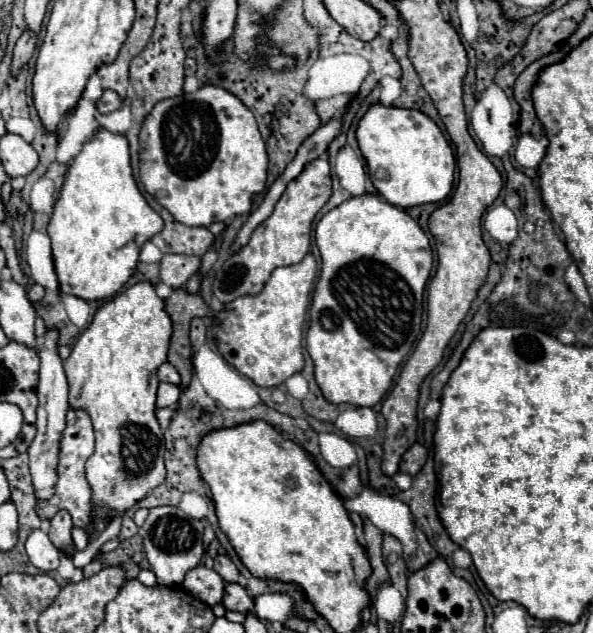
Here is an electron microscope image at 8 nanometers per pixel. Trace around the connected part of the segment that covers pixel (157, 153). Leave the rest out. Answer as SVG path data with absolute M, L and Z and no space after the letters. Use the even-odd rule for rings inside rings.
M204 85L200 87L196 93L184 93L178 99L164 99L162 103L158 103L158 107L154 107L154 111L146 117L144 125L142 125L142 133L140 133L140 179L142 185L146 187L146 191L150 195L154 195L154 199L168 209L176 221L180 221L182 225L192 225L192 227L208 227L210 223L216 221L230 221L236 215L246 215L252 209L252 197L256 193L262 193L266 189L266 175L268 175L268 155L266 155L266 147L264 147L264 139L258 131L256 119L252 115L252 111L234 95L230 95L226 89L222 87L214 87L214 85ZM164 121L174 123L174 149L164 149L164 141L162 141L162 125Z

